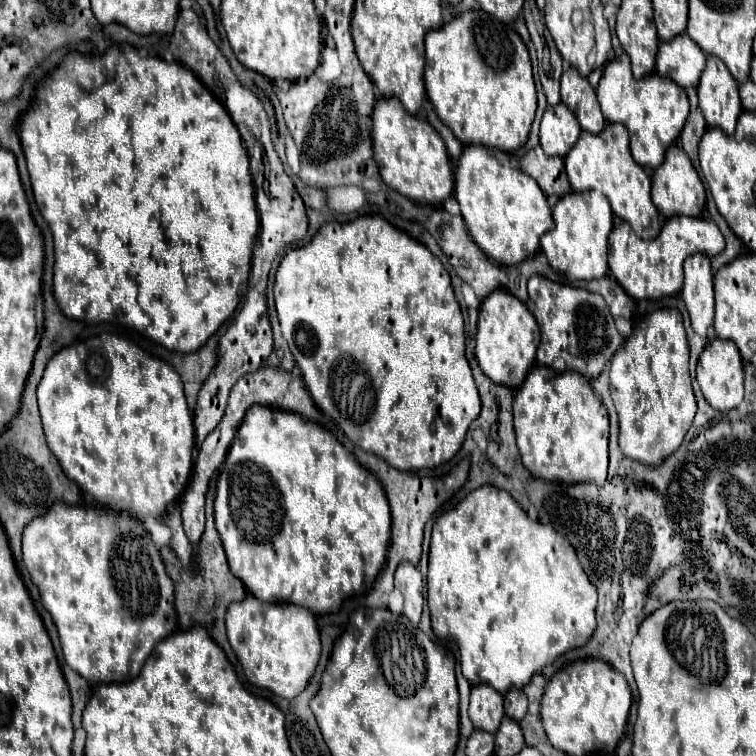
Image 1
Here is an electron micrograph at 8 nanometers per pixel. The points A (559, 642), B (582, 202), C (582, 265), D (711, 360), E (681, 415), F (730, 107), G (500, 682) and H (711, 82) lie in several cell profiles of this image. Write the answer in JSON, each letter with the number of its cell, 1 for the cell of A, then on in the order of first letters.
{"A":1,"B":2,"C":2,"D":3,"E":4,"F":5,"G":1,"H":5}

